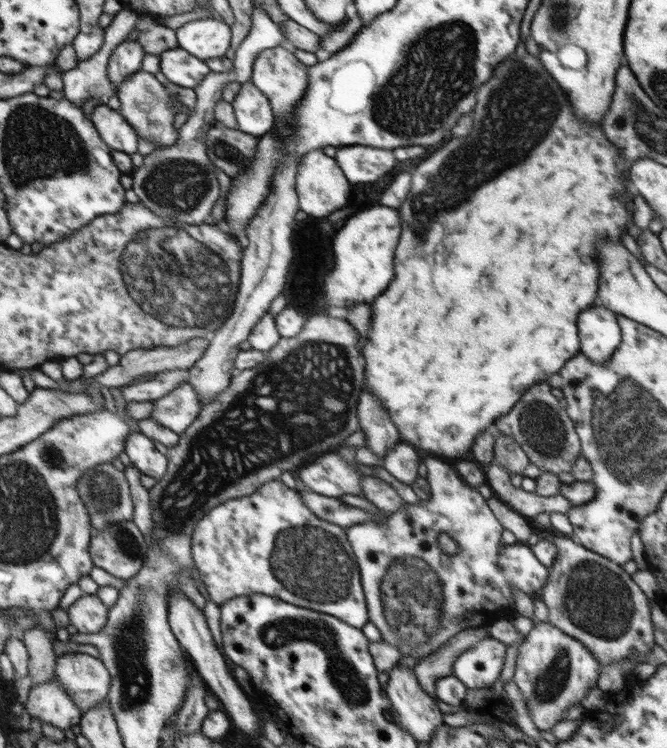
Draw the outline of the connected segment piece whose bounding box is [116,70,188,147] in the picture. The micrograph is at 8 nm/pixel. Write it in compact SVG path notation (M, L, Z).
M136 71L132 76L129 76L121 85L116 88L116 94L121 102L121 115L125 118L126 122L132 126L138 137L152 142L156 147L161 144L162 147L175 145L178 140L178 133L174 128L174 119L179 112L186 112L188 108L177 107L175 102L171 99L171 96L166 88L154 77L154 74L150 74L148 71Z

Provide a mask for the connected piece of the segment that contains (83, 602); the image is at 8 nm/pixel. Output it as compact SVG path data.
M83 594L68 609L70 624L76 626L80 633L96 634L107 623L108 608L96 594Z

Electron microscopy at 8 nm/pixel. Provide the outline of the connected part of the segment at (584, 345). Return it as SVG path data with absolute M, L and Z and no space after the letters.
M592 305L578 316L580 352L592 363L606 365L621 342L621 321L605 306Z

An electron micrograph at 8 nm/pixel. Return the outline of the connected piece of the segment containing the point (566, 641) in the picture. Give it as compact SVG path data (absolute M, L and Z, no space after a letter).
M537 622L518 649L514 682L539 730L551 731L565 712L597 686L601 665L584 643L550 623Z

